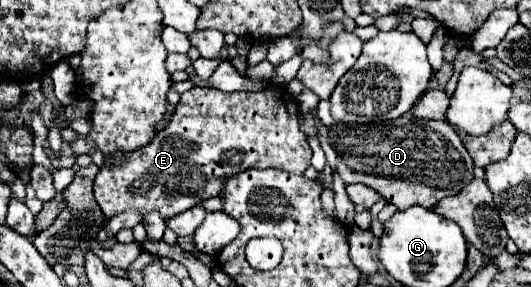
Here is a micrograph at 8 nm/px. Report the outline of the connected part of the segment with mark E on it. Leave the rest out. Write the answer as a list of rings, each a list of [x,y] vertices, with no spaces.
[[[192,86],[188,92],[184,92],[180,96],[180,102],[176,104],[176,110],[174,114],[170,116],[168,124],[156,134],[156,138],[152,138],[146,146],[138,148],[138,150],[132,150],[130,154],[110,154],[110,158],[104,158],[104,164],[94,180],[94,196],[96,196],[96,202],[98,206],[102,208],[104,216],[106,218],[112,218],[120,212],[126,212],[126,210],[138,210],[142,216],[146,216],[148,212],[160,212],[160,216],[164,220],[168,218],[174,218],[176,214],[182,214],[186,210],[190,210],[192,206],[212,198],[212,196],[218,196],[222,192],[222,186],[226,184],[226,180],[230,176],[234,176],[236,172],[242,172],[242,170],[250,170],[250,168],[278,168],[278,170],[284,170],[288,174],[296,174],[296,176],[304,176],[304,170],[310,166],[310,158],[312,158],[312,150],[308,146],[308,140],[306,140],[306,134],[300,132],[298,128],[298,102],[296,98],[282,86],[268,86],[266,90],[262,92],[222,92],[222,90],[216,90],[216,88],[206,88],[206,86]]]

